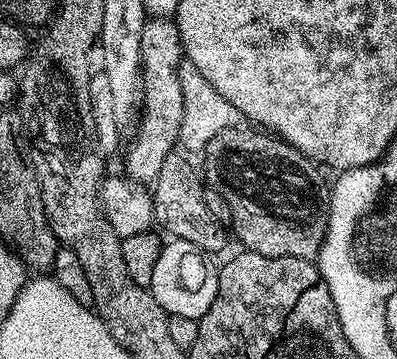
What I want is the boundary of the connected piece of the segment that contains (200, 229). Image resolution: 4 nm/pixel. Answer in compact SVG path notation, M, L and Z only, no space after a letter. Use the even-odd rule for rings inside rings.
M173 155L162 163L162 171L156 176L154 188L151 190L152 206L156 216L155 224L172 233L168 235L178 241L194 243L194 247L212 255L223 247L226 229L212 218L210 211L206 211L204 191L205 186L197 166L195 169L186 158Z

